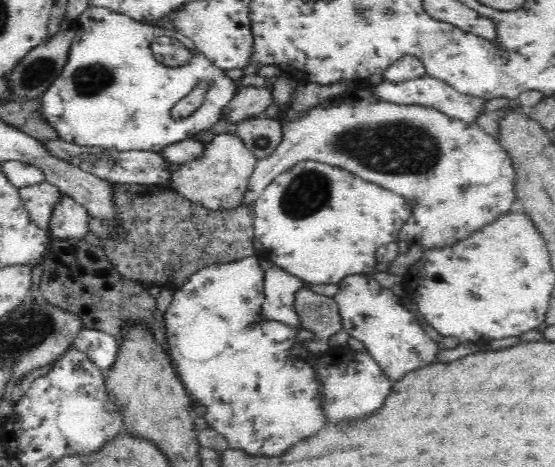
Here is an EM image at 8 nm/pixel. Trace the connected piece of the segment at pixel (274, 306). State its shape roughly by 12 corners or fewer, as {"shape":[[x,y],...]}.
{"shape":[[265,262],[259,323],[304,329],[295,295],[307,283]]}

